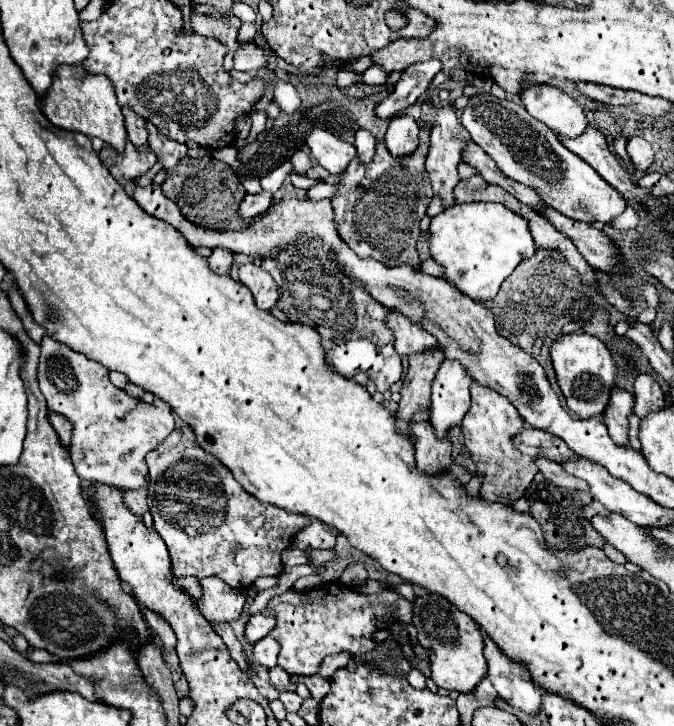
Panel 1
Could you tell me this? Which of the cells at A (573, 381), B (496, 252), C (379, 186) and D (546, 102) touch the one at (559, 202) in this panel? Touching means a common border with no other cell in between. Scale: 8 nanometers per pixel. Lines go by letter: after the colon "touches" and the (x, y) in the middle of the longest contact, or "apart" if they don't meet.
A: apart
B: apart
C: apart
D: touches (538, 119)

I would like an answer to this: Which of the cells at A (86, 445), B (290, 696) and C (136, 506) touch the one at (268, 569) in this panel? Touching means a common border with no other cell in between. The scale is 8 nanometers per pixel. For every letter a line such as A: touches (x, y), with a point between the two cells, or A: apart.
A: touches (154, 450)
B: apart
C: touches (146, 499)

